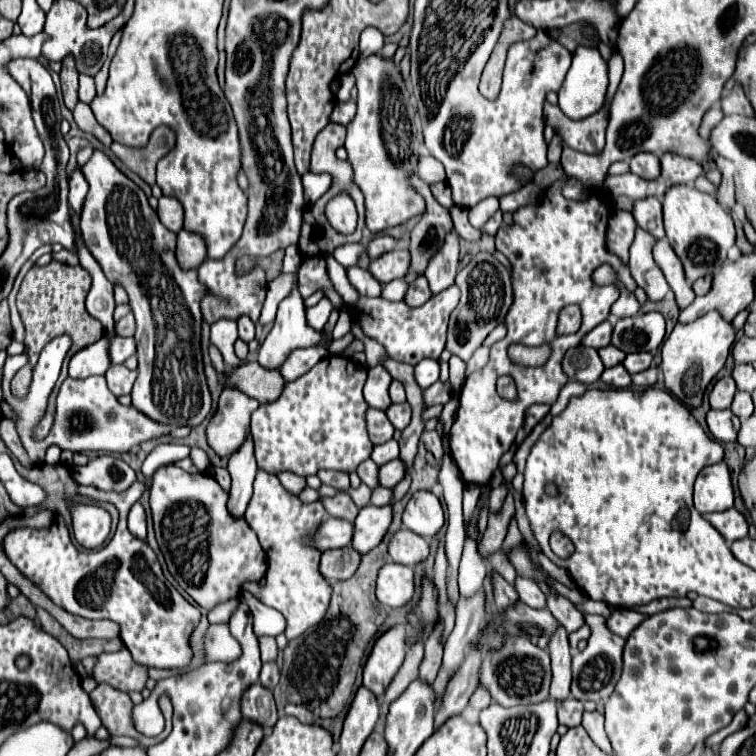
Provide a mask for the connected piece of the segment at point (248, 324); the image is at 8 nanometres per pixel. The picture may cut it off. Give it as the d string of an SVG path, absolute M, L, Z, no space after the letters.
M241 315L237 319L237 325L239 325L239 339L243 339L245 343L255 339L255 325L251 319L247 319L247 315Z

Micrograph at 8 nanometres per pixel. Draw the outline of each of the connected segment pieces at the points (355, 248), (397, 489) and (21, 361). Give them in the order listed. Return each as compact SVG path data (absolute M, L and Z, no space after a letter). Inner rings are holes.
M343 243L338 246L333 252L333 256L343 267L351 267L351 265L357 265L357 259L359 259L359 253L363 251L365 247L361 243Z
M405 473L403 479L393 487L393 499L391 499L391 505L393 505L395 501L399 501L399 499L409 491L409 485L411 485L411 475Z
M7 355L5 365L3 365L3 379L1 379L1 387L3 387L3 397L1 401L5 401L19 419L13 419L17 435L29 455L29 459L39 465L43 463L45 451L51 445L57 445L61 449L69 449L69 451L129 451L131 447L167 435L169 427L151 421L149 417L145 417L143 413L139 413L133 407L123 407L117 397L107 389L105 377L103 375L95 375L95 377L87 377L87 379L65 379L59 393L57 393L57 407L55 407L55 419L53 419L53 427L49 431L49 435L43 441L35 441L31 437L31 431L23 431L23 403L11 395L9 391L9 383L13 379L13 375L27 363L27 355Z

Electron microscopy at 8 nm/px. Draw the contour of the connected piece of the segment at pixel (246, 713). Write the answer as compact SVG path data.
M253 683L251 687L247 687L241 699L241 715L249 721L263 725L265 731L269 733L271 727L277 723L277 709L275 709L273 693L261 683Z

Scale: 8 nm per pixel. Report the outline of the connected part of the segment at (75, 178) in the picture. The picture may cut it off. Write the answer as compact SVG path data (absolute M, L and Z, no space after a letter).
M75 169L73 175L69 177L69 205L75 211L75 215L81 215L81 207L83 207L87 189L89 189L89 185L87 185L85 177L81 175L79 169Z

